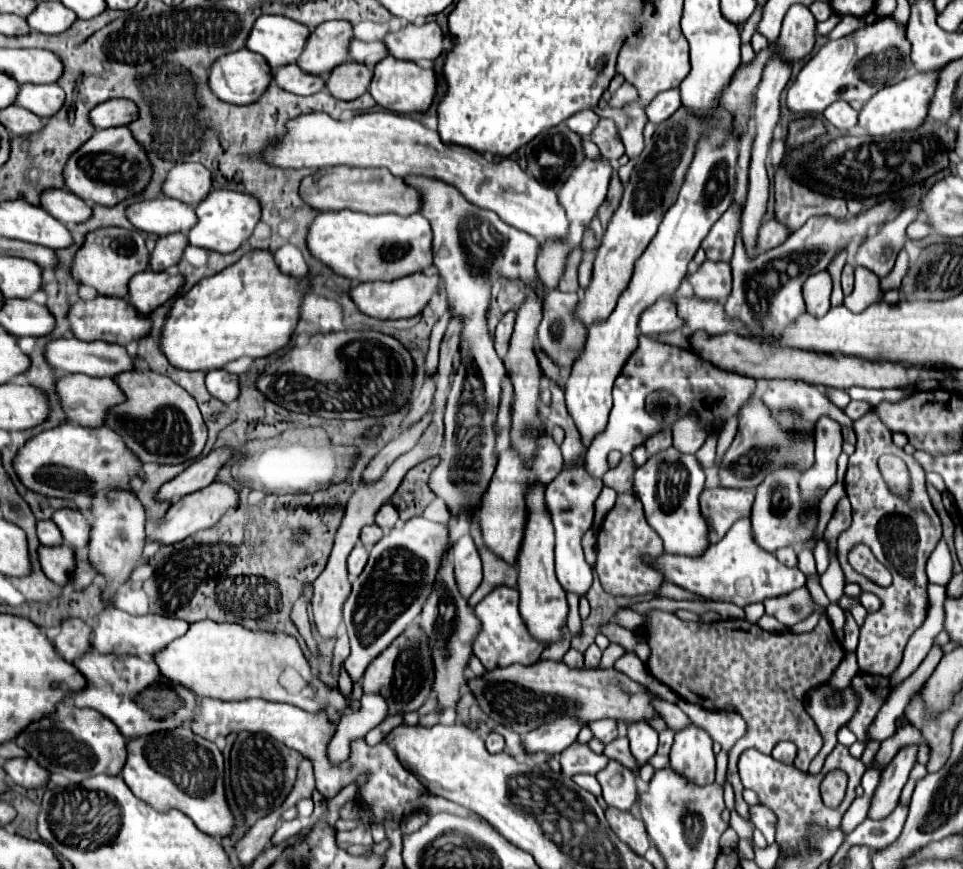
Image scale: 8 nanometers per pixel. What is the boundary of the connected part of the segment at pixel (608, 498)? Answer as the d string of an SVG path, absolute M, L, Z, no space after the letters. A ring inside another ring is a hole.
M608 487L602 489L602 493L600 493L598 501L596 501L596 517L594 517L594 523L596 523L596 525L602 523L602 517L612 509L616 497L618 497L618 495L616 495L612 489L608 489Z

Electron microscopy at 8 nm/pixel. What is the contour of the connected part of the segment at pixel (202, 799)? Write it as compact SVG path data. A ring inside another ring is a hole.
M188 725L156 733L156 741L154 735L130 739L122 779L144 803L154 805L160 813L170 809L182 811L200 827L202 833L224 839L234 831L234 815L224 797L224 757L212 741L196 737Z

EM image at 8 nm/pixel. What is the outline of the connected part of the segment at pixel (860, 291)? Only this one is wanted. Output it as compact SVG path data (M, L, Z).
M856 267L854 291L844 299L844 307L852 309L852 313L860 313L868 305L882 301L882 297L884 297L884 291L880 289L880 279L876 277L876 273L864 267Z

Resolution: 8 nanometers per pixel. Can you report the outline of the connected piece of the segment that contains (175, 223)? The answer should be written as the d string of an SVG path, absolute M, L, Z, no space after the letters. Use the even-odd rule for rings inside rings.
M158 197L130 205L126 209L126 217L134 227L162 237L176 231L186 233L196 223L196 213L192 213L192 209L194 207L176 199Z

